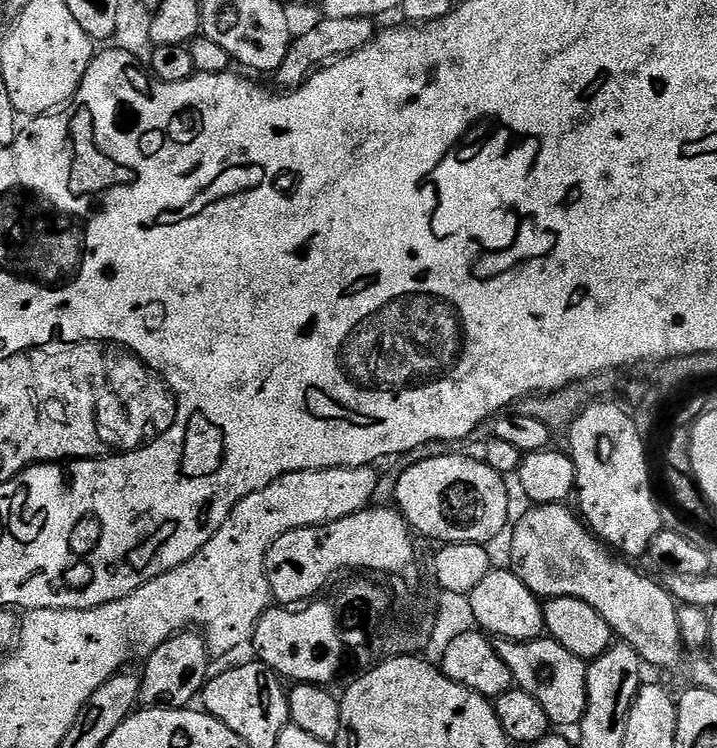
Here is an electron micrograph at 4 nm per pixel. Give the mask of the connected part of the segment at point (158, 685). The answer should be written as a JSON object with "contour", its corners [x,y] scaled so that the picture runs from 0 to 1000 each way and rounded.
{"contour":[[[258,842],[247,845],[226,864],[205,873],[201,898],[195,908],[195,933],[202,943],[220,947],[259,947],[269,940],[268,934],[283,926],[285,916],[293,908],[290,882],[293,868],[290,857],[278,844]]]}

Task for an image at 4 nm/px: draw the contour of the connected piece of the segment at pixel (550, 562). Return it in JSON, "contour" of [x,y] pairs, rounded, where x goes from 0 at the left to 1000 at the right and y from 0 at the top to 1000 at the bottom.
{"contour":[[[749,674],[725,697],[715,699],[714,754],[720,770],[750,799],[801,799],[817,805],[854,838],[866,857],[890,869],[900,889],[937,893],[948,882],[951,860],[947,845],[946,803],[925,779],[886,765],[869,747],[861,746],[816,702],[802,683],[787,674]]]}

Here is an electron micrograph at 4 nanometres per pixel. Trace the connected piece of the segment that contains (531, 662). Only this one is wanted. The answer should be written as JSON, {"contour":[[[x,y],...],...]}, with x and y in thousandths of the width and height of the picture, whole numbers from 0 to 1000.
{"contour":[[[768,853],[693,854],[690,864],[700,885],[706,885],[706,890],[711,890],[711,901],[718,918],[750,933],[750,939],[756,939],[756,949],[762,949],[762,955],[777,975],[802,975],[808,969],[820,944],[820,888],[816,884],[795,874],[795,869],[789,869],[789,864],[784,864],[777,856]]]}

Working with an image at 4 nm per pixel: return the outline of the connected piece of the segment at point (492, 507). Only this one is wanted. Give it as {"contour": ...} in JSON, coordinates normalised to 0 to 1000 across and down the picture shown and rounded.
{"contour":[[[603,610],[598,615],[586,615],[582,620],[568,622],[563,626],[563,632],[559,642],[555,644],[551,678],[555,680],[559,690],[569,697],[570,702],[582,713],[586,711],[591,717],[598,717],[603,722],[614,722],[615,729],[621,727],[672,727],[679,729],[681,722],[686,722],[697,710],[707,707],[711,701],[709,695],[709,652],[703,648],[704,638],[699,632],[690,631],[674,614],[657,615],[653,610]]]}

